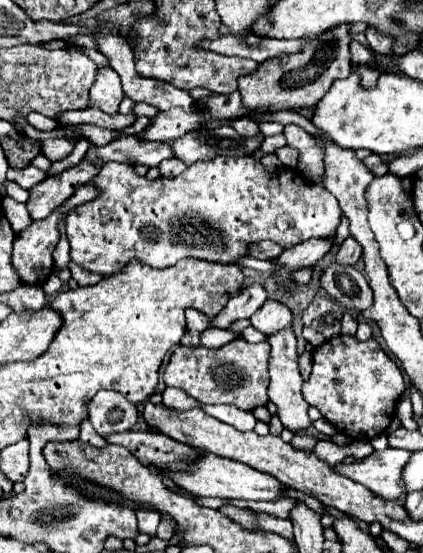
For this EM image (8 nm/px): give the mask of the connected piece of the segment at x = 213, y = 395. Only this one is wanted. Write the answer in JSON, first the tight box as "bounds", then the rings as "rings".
{"bounds":[164,337,268,411],"rings":[[[242,337],[214,351],[178,347],[164,371],[164,383],[184,389],[200,403],[230,403],[244,411],[254,411],[268,405],[268,351],[266,341],[252,345]]]}

